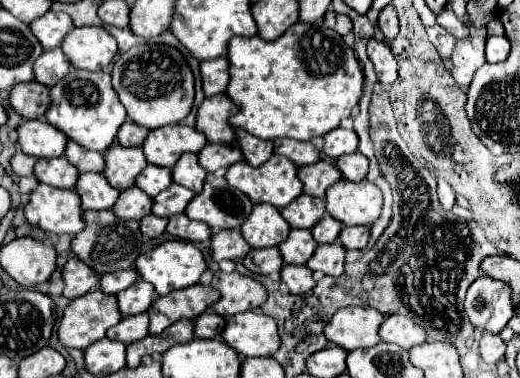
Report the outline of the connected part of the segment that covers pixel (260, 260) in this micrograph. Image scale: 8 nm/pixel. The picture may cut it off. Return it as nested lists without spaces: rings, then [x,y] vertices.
[[[270,248],[270,250],[250,250],[250,258],[252,258],[254,266],[258,268],[258,274],[280,272],[280,268],[284,264],[278,248]]]

